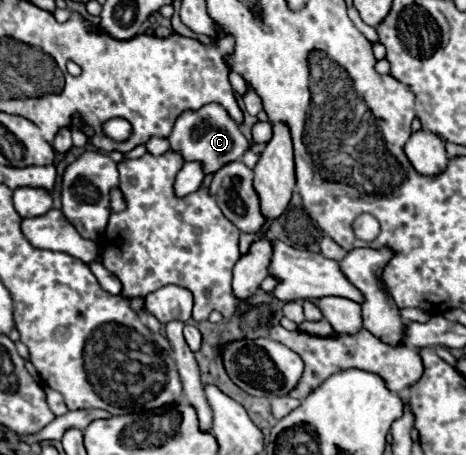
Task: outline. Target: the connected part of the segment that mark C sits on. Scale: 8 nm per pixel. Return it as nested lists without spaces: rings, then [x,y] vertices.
[[[210,102],[198,110],[182,112],[176,118],[174,130],[168,136],[168,140],[170,140],[170,148],[178,150],[184,156],[184,160],[204,160],[206,174],[212,174],[212,172],[220,170],[222,166],[234,162],[234,160],[240,160],[242,154],[250,148],[248,140],[244,138],[244,134],[238,128],[238,124],[230,118],[226,108],[216,102]]]

